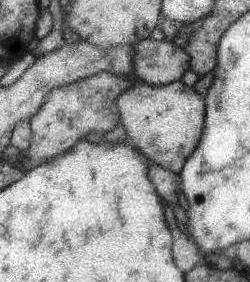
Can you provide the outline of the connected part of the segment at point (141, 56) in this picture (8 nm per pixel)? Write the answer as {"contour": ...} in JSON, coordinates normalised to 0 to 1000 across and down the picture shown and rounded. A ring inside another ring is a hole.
{"contour":[[[564,138],[528,163],[528,273],[600,301],[664,301],[716,287],[752,248],[756,199],[732,167],[668,138]]]}

